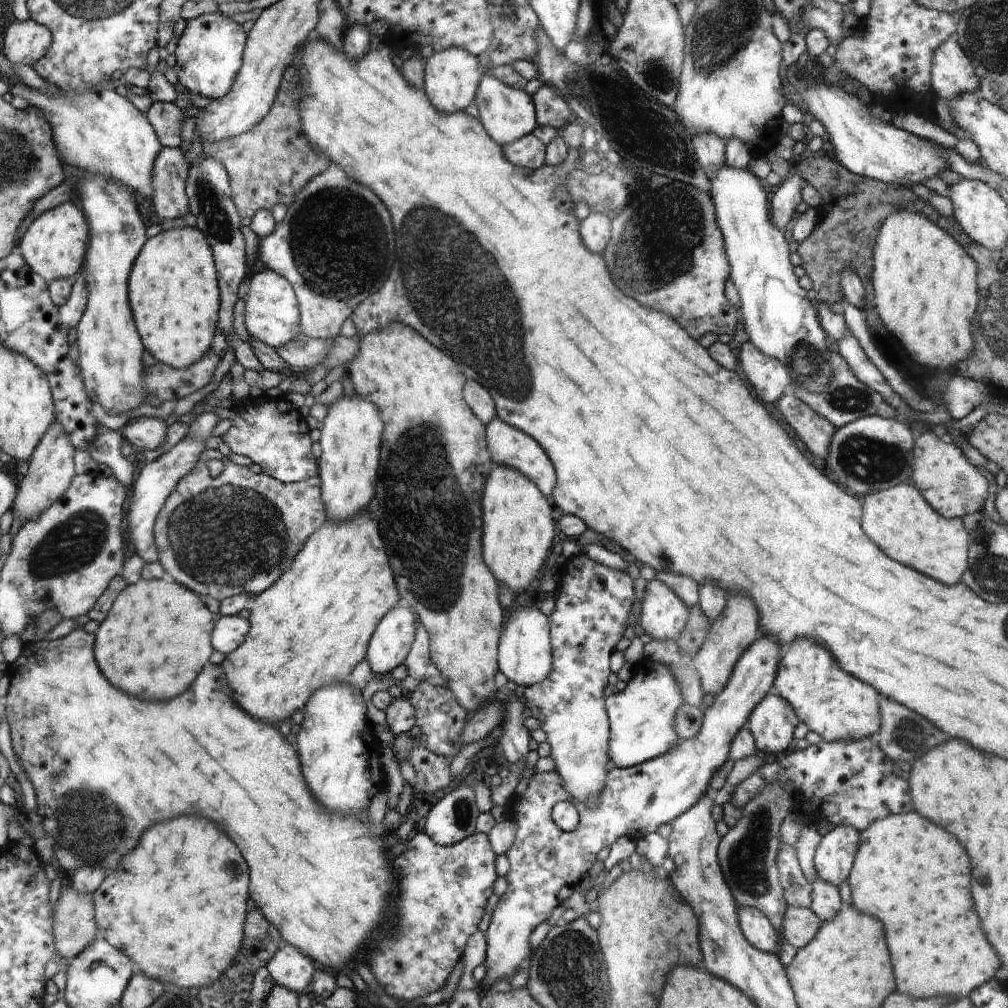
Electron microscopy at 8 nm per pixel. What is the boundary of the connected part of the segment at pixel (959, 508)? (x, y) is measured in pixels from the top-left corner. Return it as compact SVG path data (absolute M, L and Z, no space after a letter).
M934 429L917 434L915 442L914 466L909 482L920 490L930 507L946 519L962 519L982 511L988 496L988 480L968 462L962 450Z

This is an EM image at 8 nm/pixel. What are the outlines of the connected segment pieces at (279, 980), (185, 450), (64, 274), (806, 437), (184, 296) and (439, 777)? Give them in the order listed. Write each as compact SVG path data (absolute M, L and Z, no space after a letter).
M282 942L276 953L266 964L275 984L302 992L314 974L312 962L300 954L300 949L292 944Z
M206 412L197 416L190 424L188 436L181 440L170 451L164 452L160 458L153 462L145 463L140 468L138 480L130 489L128 503L125 508L124 533L130 547L134 547L136 556L140 556L147 565L158 565L158 551L153 537L153 527L157 517L161 515L164 502L177 488L182 476L186 476L198 463L198 458L205 452L206 440L212 437L212 430L222 420L216 412Z
M66 200L55 208L38 215L20 240L21 256L33 272L46 282L55 279L74 278L85 265L89 243L89 224L76 201Z
M788 391L777 405L788 425L796 432L798 439L802 440L812 454L826 460L830 440L836 432L834 426Z
M196 227L162 230L150 238L142 248L129 277L129 304L132 306L137 332L141 334L149 358L164 362L173 368L189 368L211 350L212 338L218 322L218 304L221 304L220 282L212 246Z
M415 746L410 754L416 782L414 791L418 793L434 793L448 788L454 776L450 769L451 757L436 755L426 748Z

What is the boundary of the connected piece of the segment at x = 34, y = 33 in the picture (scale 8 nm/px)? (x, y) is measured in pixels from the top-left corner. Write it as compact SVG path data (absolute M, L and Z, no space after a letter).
M30 19L12 22L6 28L1 50L9 62L31 66L49 53L52 44L53 34L50 30Z

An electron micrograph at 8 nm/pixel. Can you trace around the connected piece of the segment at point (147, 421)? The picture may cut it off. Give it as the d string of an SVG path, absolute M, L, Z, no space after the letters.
M140 417L125 425L122 427L122 436L134 449L138 450L160 448L164 444L166 433L169 430L167 421L154 417Z

